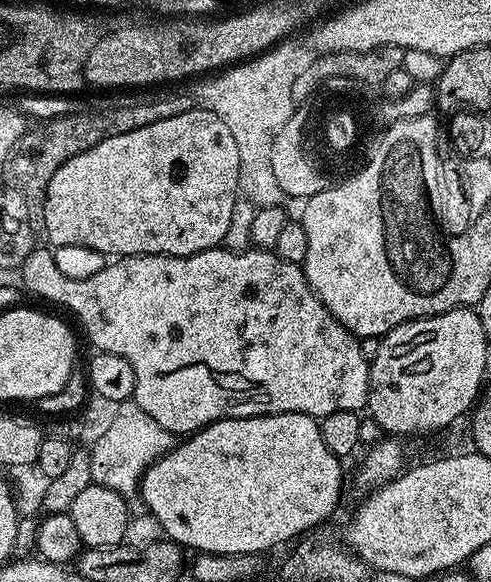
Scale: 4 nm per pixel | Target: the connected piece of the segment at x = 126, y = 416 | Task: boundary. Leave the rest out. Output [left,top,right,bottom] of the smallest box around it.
[90,403,176,499]

